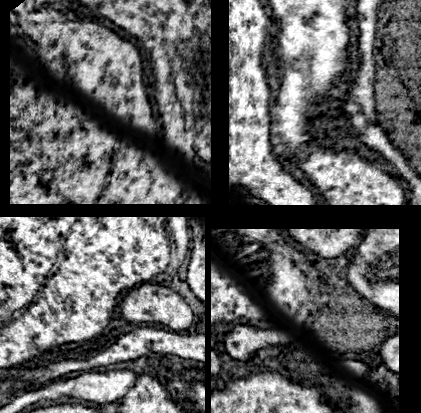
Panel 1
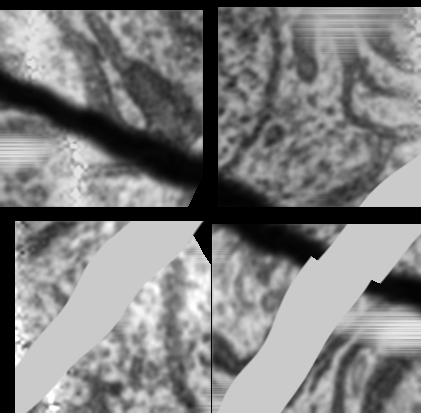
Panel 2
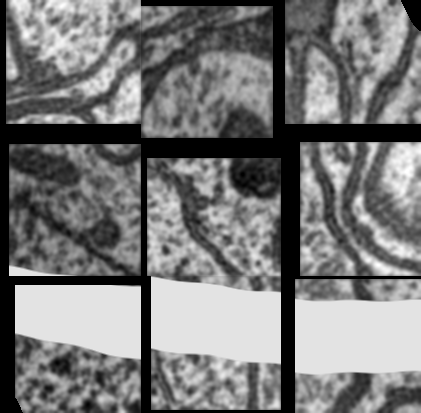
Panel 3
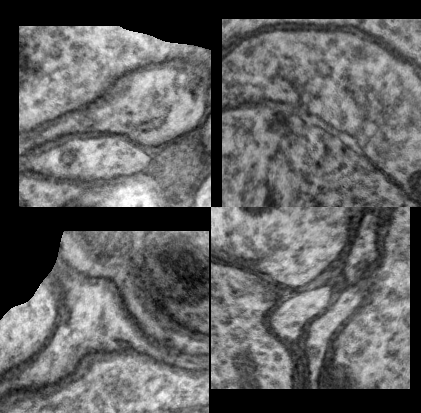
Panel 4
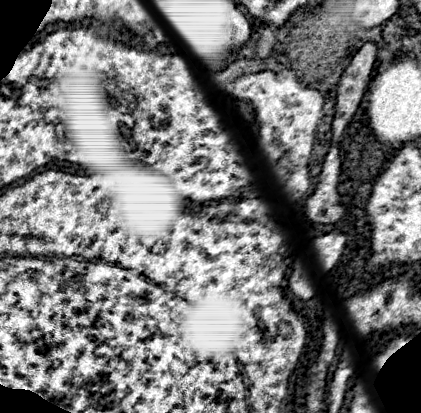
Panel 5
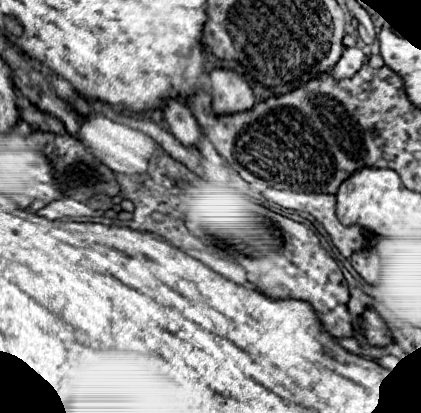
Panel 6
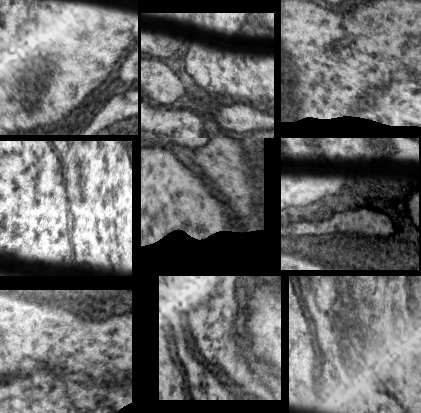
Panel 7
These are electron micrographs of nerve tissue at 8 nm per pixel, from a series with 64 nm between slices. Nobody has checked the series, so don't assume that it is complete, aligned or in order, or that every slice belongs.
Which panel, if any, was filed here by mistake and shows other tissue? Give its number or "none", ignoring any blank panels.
6

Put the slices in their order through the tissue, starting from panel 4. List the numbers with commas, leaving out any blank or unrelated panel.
4, 3, 2, 7, 1, 5

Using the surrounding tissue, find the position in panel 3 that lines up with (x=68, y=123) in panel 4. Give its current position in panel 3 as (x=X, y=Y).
(x=370, y=148)

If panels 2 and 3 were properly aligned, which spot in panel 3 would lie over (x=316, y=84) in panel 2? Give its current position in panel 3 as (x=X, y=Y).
(x=77, y=169)

